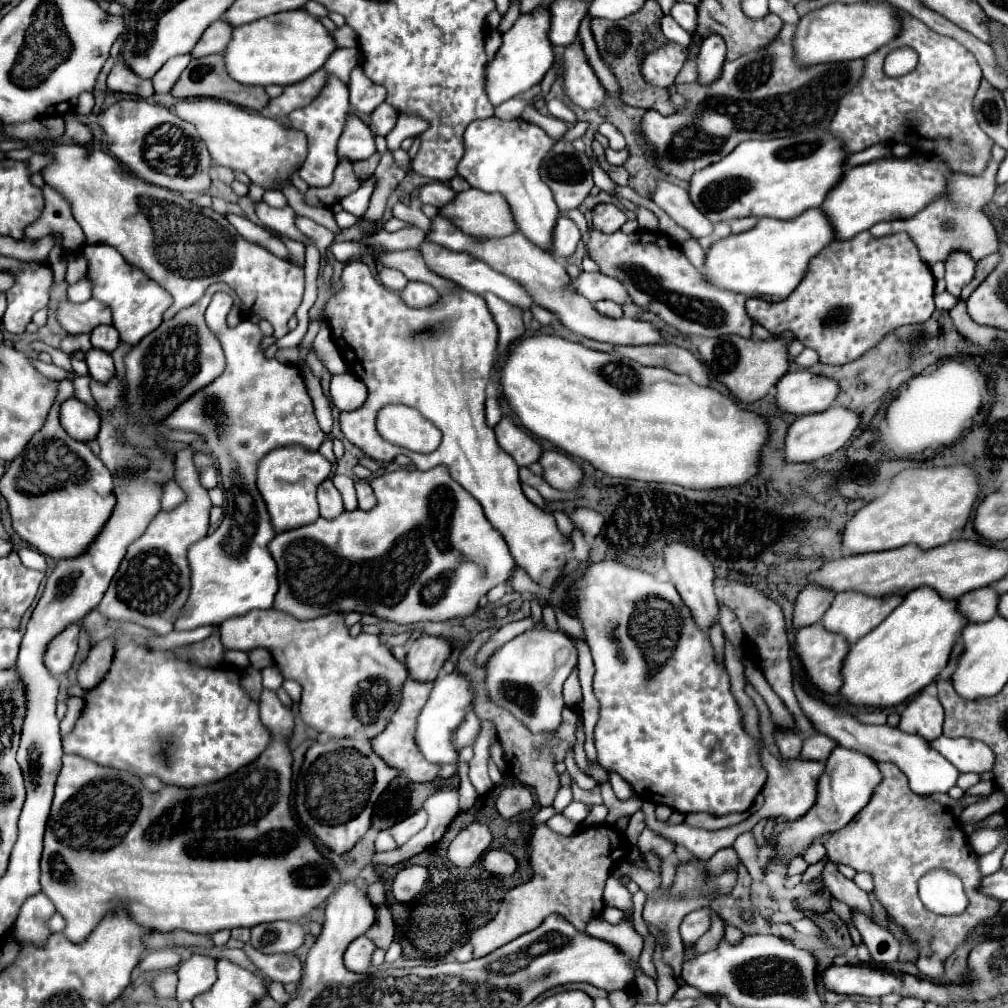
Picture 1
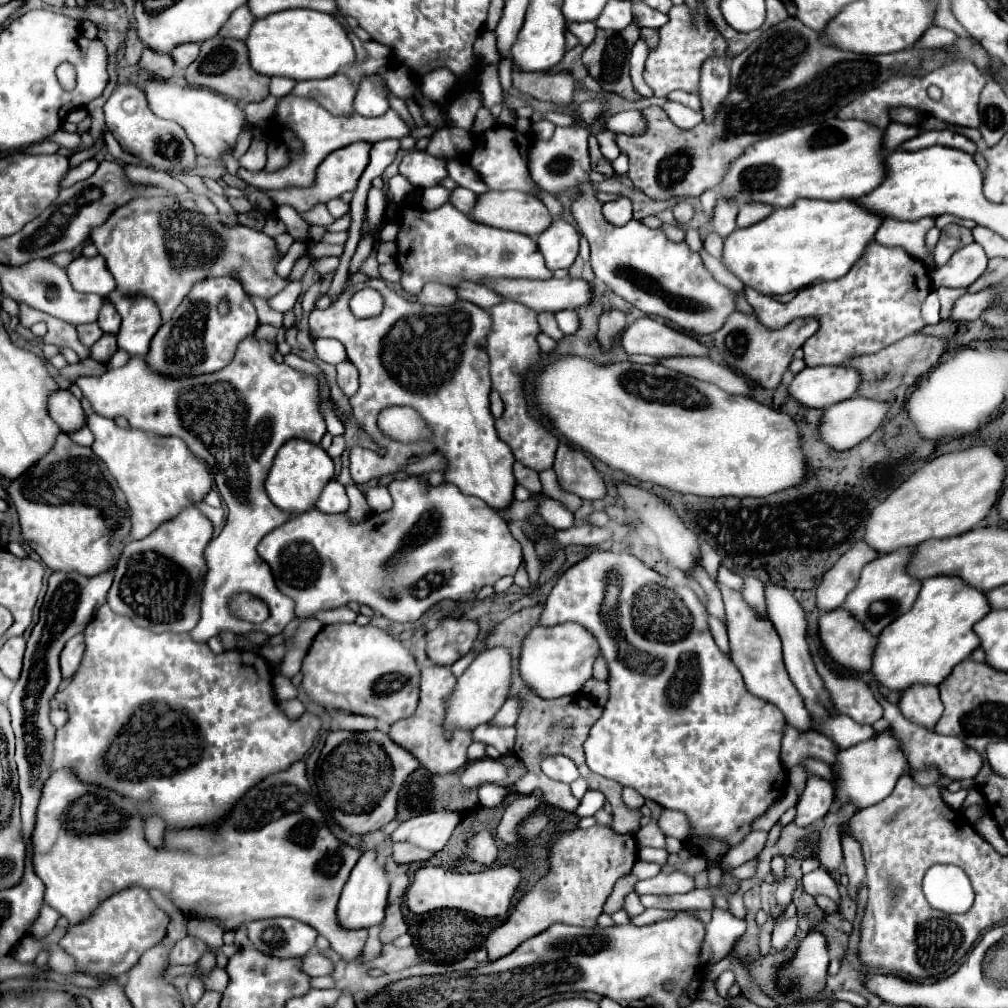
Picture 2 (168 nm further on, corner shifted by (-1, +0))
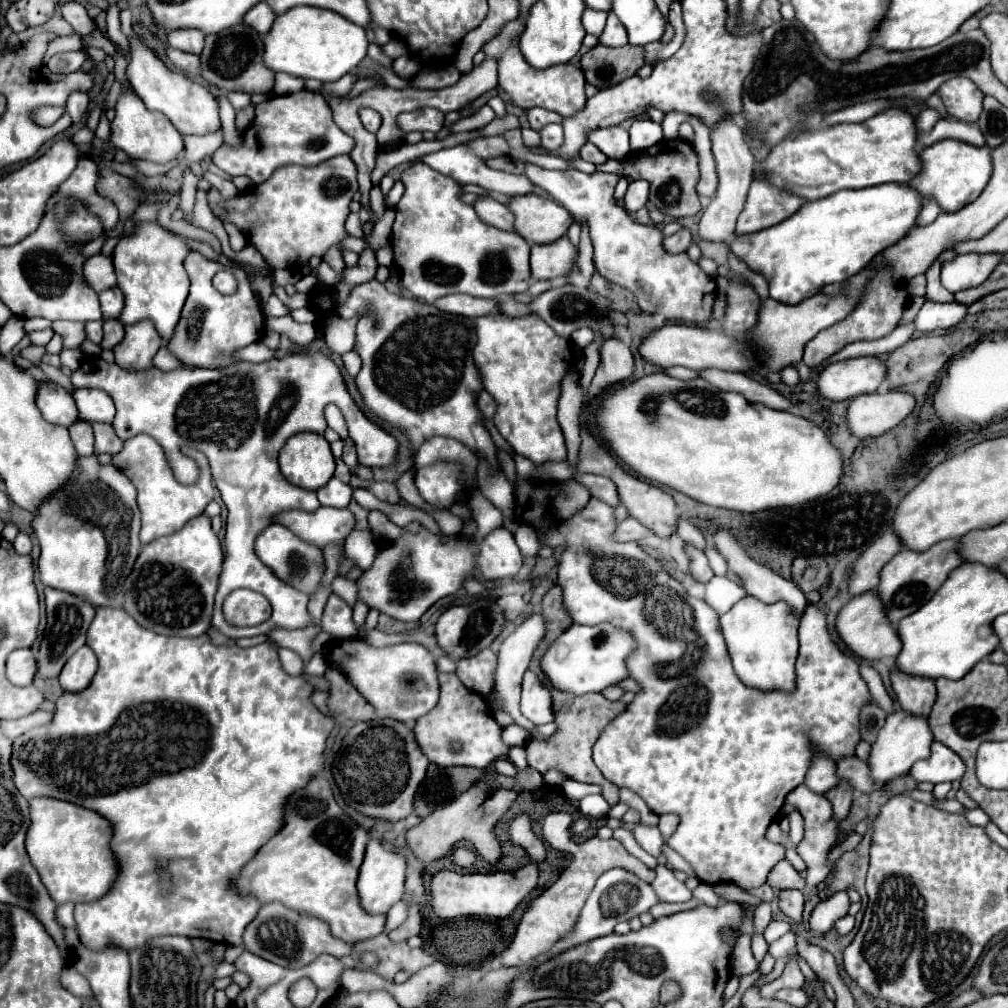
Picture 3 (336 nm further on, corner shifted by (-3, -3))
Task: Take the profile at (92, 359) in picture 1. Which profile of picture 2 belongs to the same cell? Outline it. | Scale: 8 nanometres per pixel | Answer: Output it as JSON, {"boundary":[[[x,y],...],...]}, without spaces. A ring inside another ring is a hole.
{"boundary":[[[103,334],[91,348],[91,358],[105,364],[117,352],[117,338],[115,334]]]}

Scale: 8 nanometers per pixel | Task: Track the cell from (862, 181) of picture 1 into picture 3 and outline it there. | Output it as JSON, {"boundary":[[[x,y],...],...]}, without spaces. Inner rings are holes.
{"boundary":[[[945,139],[931,147],[925,147],[919,153],[919,157],[921,157],[921,171],[907,183],[907,187],[915,189],[925,201],[933,199],[943,211],[949,213],[959,211],[963,209],[963,205],[975,201],[991,177],[989,147],[973,147],[963,141]]]}

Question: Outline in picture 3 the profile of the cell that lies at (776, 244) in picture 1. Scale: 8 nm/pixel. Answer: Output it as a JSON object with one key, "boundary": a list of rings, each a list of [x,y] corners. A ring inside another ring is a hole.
{"boundary":[[[887,183],[871,189],[837,191],[831,197],[807,201],[791,217],[769,229],[737,235],[731,251],[747,263],[751,271],[765,277],[769,295],[787,305],[795,305],[829,283],[839,283],[861,269],[883,249],[903,239],[915,225],[923,199],[907,185]]]}

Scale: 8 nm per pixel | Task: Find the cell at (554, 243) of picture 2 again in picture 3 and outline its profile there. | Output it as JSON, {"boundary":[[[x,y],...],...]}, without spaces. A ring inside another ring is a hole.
{"boundary":[[[561,237],[553,243],[531,247],[531,275],[535,279],[565,277],[577,269],[579,247]]]}

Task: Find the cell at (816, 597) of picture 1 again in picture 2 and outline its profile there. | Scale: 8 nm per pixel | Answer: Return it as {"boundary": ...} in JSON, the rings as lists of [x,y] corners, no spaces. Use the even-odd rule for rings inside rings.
{"boundary":[[[865,540],[853,544],[841,560],[823,576],[821,586],[817,588],[817,606],[819,610],[841,608],[847,594],[857,586],[859,574],[865,564],[869,564],[879,554],[865,544]]]}

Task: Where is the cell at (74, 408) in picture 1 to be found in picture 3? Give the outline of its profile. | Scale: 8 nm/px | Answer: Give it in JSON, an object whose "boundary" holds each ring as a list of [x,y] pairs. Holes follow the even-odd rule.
{"boundary":[[[39,383],[37,407],[49,423],[71,427],[79,421],[79,411],[73,395],[57,383]]]}

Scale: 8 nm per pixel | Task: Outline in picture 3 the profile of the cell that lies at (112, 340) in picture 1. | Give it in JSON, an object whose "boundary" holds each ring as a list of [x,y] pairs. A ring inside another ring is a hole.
{"boundary":[[[117,287],[99,293],[99,301],[101,301],[101,311],[103,311],[105,321],[107,319],[119,319],[121,309],[123,309],[123,295]]]}

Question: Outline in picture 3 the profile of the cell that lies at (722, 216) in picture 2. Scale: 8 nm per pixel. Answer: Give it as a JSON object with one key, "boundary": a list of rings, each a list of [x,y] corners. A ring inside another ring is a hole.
{"boundary":[[[731,115],[723,117],[715,123],[711,129],[711,143],[713,143],[713,157],[717,163],[717,175],[719,175],[719,187],[715,197],[711,199],[709,207],[703,211],[703,217],[699,221],[699,235],[709,241],[729,241],[735,235],[735,223],[739,213],[743,211],[745,197],[749,191],[749,185],[753,181],[753,167],[755,167],[755,155],[751,147],[745,141],[743,129],[735,125],[735,119]]]}

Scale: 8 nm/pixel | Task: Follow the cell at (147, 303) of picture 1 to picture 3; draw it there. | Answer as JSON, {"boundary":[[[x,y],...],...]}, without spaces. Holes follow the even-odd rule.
{"boundary":[[[139,321],[135,325],[125,325],[125,337],[115,345],[115,361],[127,371],[143,371],[153,363],[151,359],[163,345],[155,325],[151,321]]]}

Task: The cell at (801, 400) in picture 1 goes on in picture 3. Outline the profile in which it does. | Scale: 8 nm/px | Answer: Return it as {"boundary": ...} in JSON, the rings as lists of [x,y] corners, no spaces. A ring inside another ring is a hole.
{"boundary":[[[857,357],[827,365],[817,377],[817,391],[831,401],[847,401],[879,389],[885,377],[885,363],[877,357]]]}

